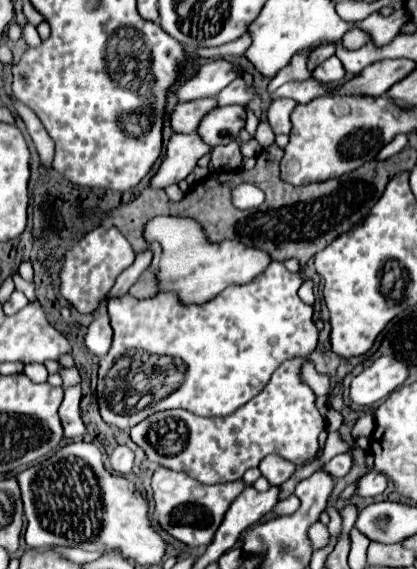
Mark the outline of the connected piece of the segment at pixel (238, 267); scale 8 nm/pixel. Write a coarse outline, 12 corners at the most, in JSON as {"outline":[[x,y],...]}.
{"outline":[[196,220],[146,224],[160,290],[208,302],[272,262],[240,240],[210,244]]}

